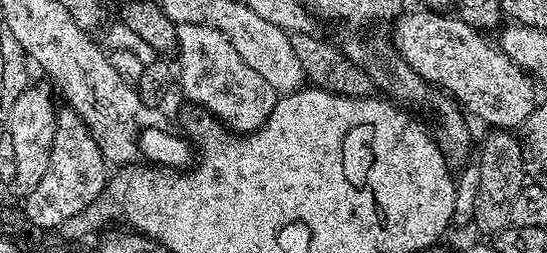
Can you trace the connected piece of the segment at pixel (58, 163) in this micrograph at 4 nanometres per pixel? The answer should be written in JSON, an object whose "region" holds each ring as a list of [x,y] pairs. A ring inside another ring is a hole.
{"region":[[[61,107],[56,113],[56,137],[48,169],[42,174],[42,182],[23,201],[24,212],[36,228],[59,229],[68,218],[86,210],[108,186],[109,179],[110,165],[102,158],[102,150],[98,150],[86,122],[73,108]]]}

